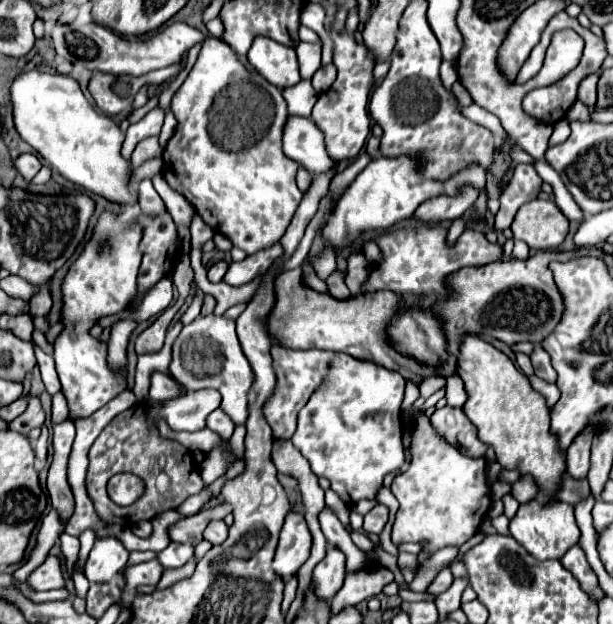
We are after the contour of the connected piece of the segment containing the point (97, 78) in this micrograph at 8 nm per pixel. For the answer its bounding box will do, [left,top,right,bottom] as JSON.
[89,64,181,116]

